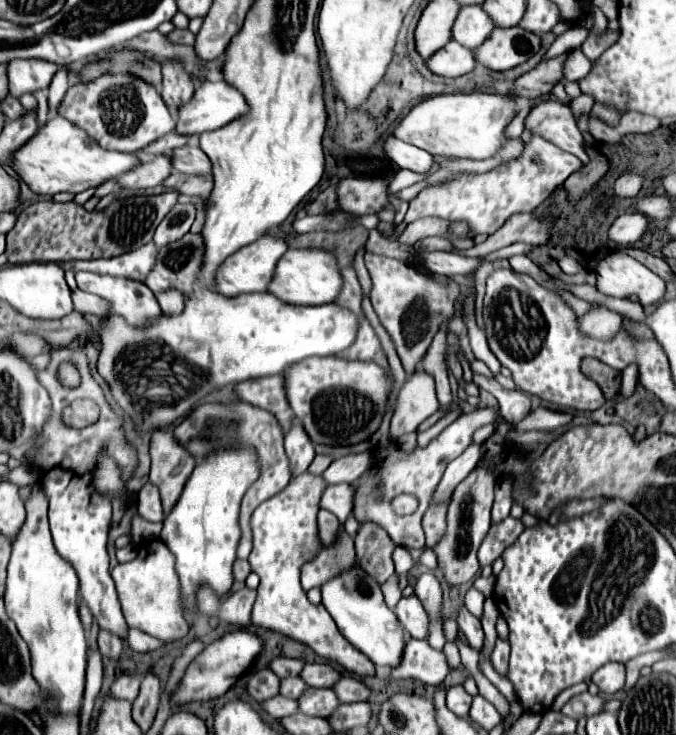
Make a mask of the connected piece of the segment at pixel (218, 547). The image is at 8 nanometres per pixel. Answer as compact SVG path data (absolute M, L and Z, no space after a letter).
M252 450L216 452L206 462L198 464L186 482L186 488L164 520L162 542L176 556L176 572L182 584L182 608L194 610L194 592L206 582L216 594L226 596L232 586L232 564L236 560L236 546L240 540L238 512L246 488L258 478L258 462Z

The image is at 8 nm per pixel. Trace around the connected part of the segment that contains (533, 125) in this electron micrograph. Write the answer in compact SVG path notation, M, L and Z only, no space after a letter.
M558 100L540 102L526 116L524 128L530 134L550 140L558 148L578 156L584 164L588 162L588 156L582 144L582 134L574 122L574 116L568 104L562 104Z

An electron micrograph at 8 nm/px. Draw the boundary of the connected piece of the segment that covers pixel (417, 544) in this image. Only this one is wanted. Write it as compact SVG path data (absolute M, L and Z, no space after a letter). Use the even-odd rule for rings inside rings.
M472 410L468 414L458 416L450 426L446 426L438 438L434 438L426 448L416 448L412 452L402 452L398 446L388 446L378 452L376 464L372 462L370 468L352 482L354 486L354 516L360 524L374 522L388 532L394 544L402 544L404 548L424 548L424 530L422 530L422 514L430 506L434 490L442 480L446 466L458 458L470 444L472 434L482 424L494 424L496 412L494 410ZM410 492L418 498L418 510L410 516L396 516L392 510L392 500L398 494Z

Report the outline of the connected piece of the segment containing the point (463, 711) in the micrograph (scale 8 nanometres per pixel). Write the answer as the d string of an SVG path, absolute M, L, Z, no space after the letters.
M452 686L452 688L448 688L446 706L448 706L456 716L460 716L460 718L468 716L470 704L472 704L472 696L464 690L464 686Z

